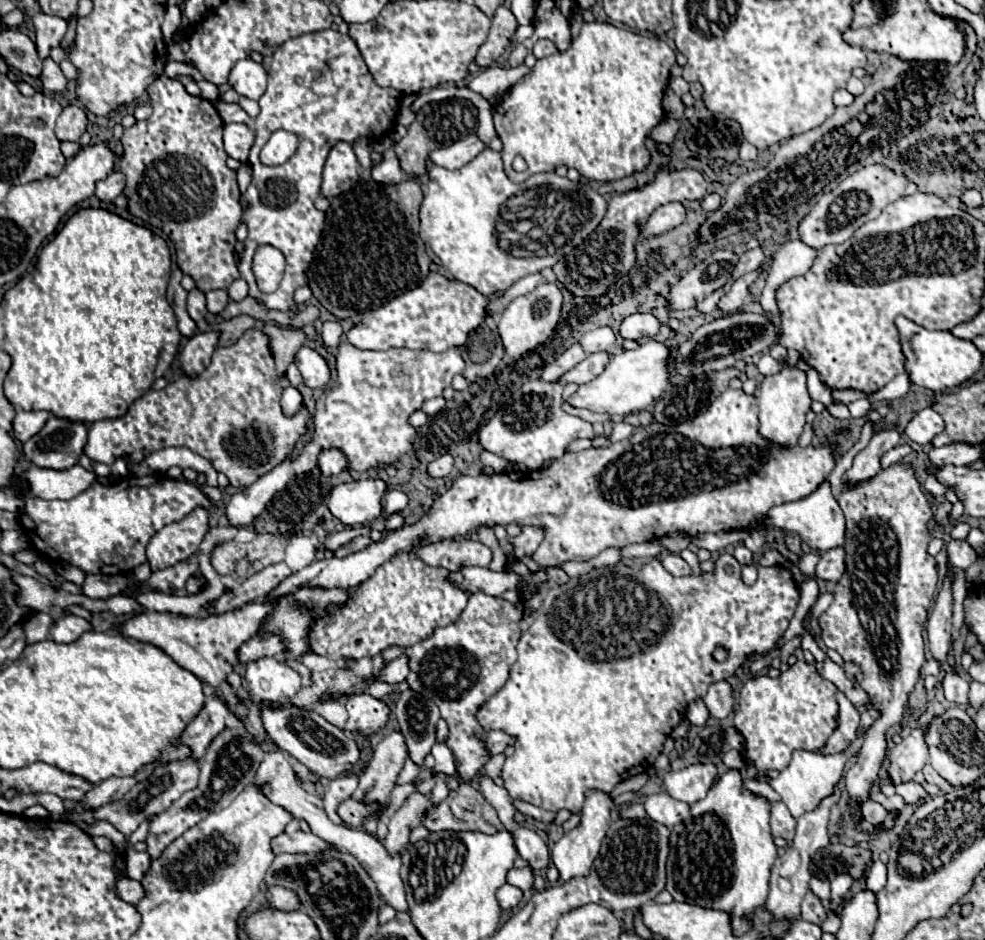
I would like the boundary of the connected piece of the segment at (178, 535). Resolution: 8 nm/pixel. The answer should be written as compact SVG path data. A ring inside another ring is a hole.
M195 507L181 521L169 523L161 531L157 531L147 545L147 559L151 563L151 569L159 571L189 559L209 531L207 517L207 509Z

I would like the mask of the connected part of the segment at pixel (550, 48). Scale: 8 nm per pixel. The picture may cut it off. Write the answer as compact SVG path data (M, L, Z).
M541 39L541 41L537 41L535 47L533 47L533 55L535 55L537 59L547 57L547 55L553 55L555 51L557 51L557 47L555 47L555 43L553 43L551 39Z

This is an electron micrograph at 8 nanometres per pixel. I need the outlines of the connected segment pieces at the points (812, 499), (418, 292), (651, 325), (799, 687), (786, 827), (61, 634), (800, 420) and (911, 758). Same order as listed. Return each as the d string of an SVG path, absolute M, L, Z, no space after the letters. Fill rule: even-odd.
M827 481L821 483L819 489L805 499L773 507L765 519L765 525L779 527L783 531L795 531L811 549L817 549L817 551L829 551L829 549L841 547L843 539L845 539L845 517L841 513L841 507L837 505Z
M429 273L425 281L395 297L381 309L361 315L359 325L353 325L347 333L347 341L357 349L377 349L385 351L389 347L407 347L407 349L429 349L429 351L447 351L451 345L465 345L469 333L481 325L489 315L487 303L491 297L477 293L477 289L459 283L447 281L439 273Z
M635 313L633 317L627 317L621 327L619 327L619 333L623 339L635 339L635 341L641 341L641 339L649 339L649 337L655 337L657 331L659 331L661 323L657 321L657 317L653 317L651 313Z
M797 661L777 679L771 679L769 675L749 679L741 689L733 723L745 739L745 759L761 771L781 771L789 765L795 749L817 751L821 745L825 745L837 727L837 711L835 685L819 677L815 665Z
M773 803L771 807L771 829L775 837L783 837L787 841L795 835L795 817L789 813L789 809L783 803Z
M63 615L55 621L51 627L51 639L57 643L73 643L79 639L85 631L91 631L91 623L77 617L77 615Z
M775 343L771 347L771 356L783 361L785 367L781 367L781 371L775 375L765 377L759 387L759 397L757 397L759 399L759 423L761 423L759 433L773 443L781 443L781 445L789 447L789 445L797 443L797 439L803 431L805 413L811 409L811 397L807 393L805 371L787 363L787 349L783 345Z
M915 727L903 743L887 753L889 759L889 777L893 783L907 783L915 777L917 771L929 759L929 747L925 743L925 733L921 727Z

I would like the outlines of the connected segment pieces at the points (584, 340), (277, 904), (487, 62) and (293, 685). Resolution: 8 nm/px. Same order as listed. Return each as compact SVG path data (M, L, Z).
M595 329L595 331L589 331L585 333L581 339L579 339L579 345L583 347L583 351L589 355L589 353L597 353L597 351L607 351L611 345L615 345L615 335L611 329Z
M269 887L267 889L271 893L271 899L269 899L269 905L273 905L275 909L297 909L299 907L299 901L297 901L297 895L285 887Z
M499 7L495 17L491 19L491 29L489 29L489 37L487 41L481 45L479 53L477 53L477 65L479 67L491 67L503 53L505 49L511 45L511 39L515 35L517 29L517 19L515 15L507 9L507 7Z
M273 657L251 661L247 665L245 681L249 683L251 695L261 701L289 699L301 687L301 679L297 677L297 673L289 665L279 663Z

